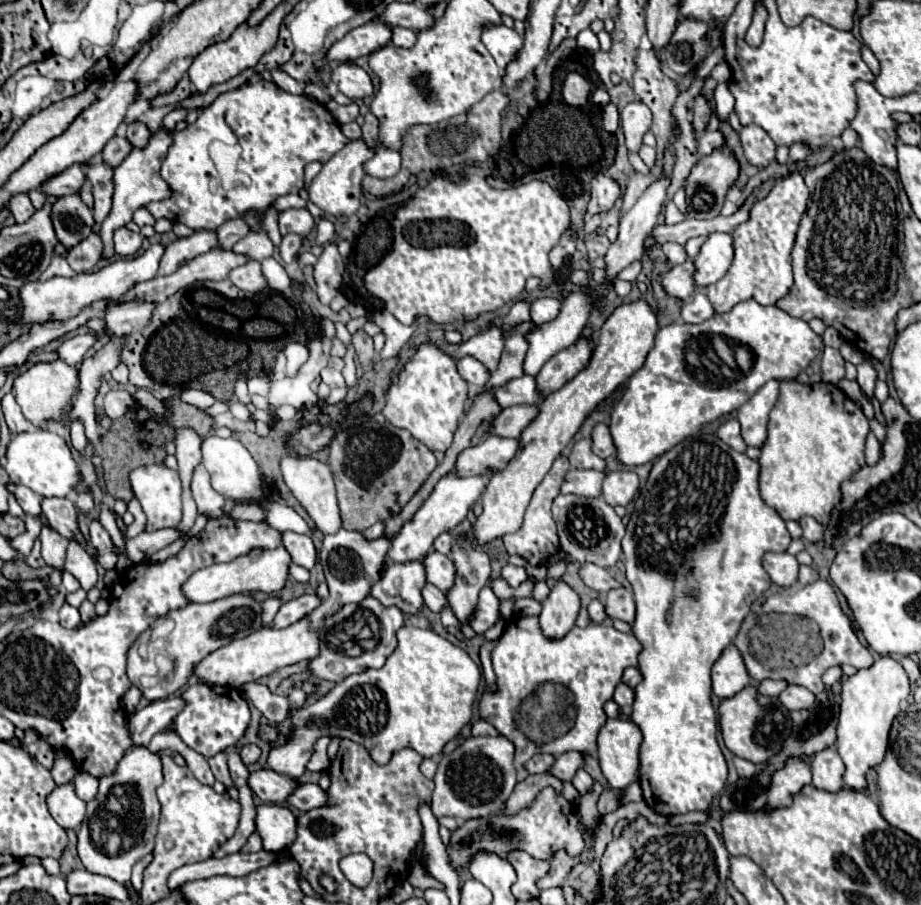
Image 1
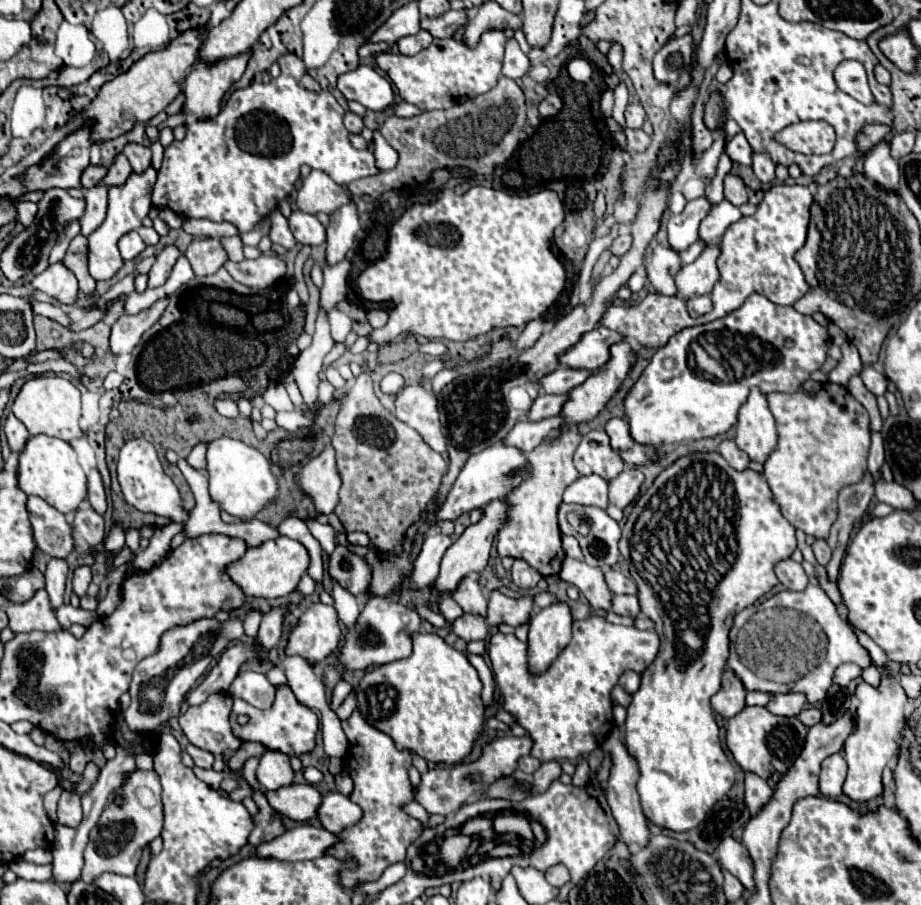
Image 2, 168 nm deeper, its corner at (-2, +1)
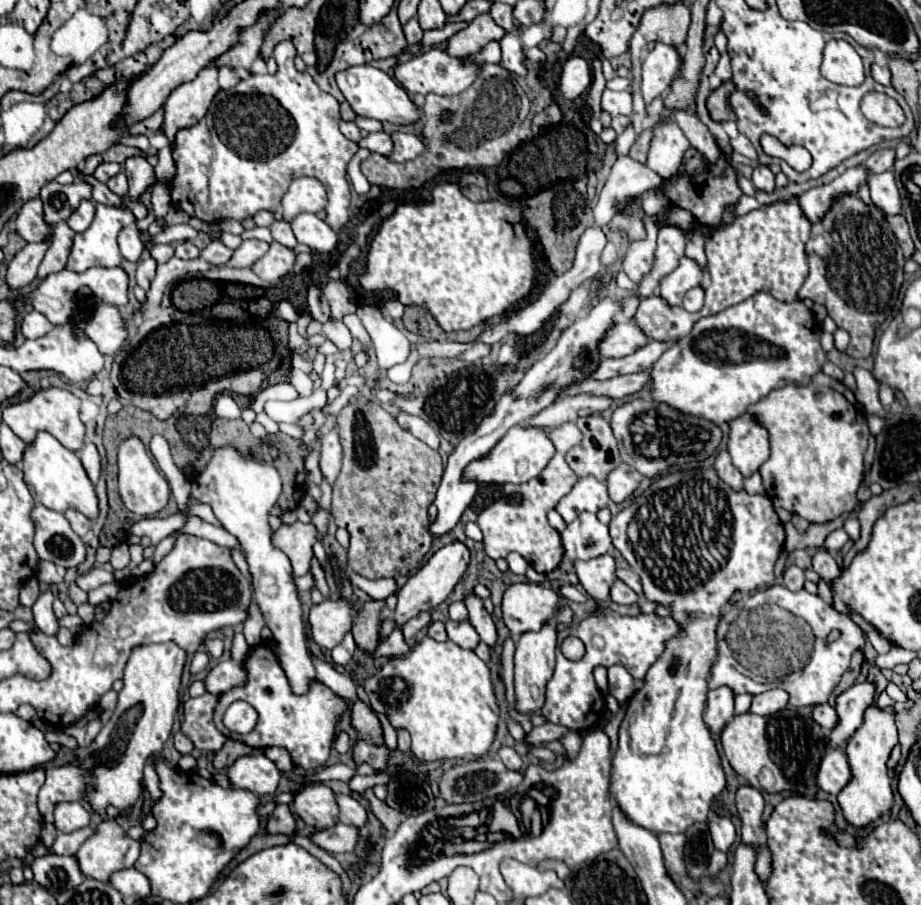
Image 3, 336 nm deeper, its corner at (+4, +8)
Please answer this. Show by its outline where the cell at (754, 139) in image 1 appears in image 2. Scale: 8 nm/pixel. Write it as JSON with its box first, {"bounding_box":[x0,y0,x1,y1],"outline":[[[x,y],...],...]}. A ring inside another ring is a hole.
{"bounding_box":[752,153,776,183],"outline":[[[754,153],[752,159],[754,159],[752,169],[754,169],[756,177],[760,179],[760,183],[774,181],[774,169],[776,169],[776,165],[772,163],[772,159],[766,153]]]}

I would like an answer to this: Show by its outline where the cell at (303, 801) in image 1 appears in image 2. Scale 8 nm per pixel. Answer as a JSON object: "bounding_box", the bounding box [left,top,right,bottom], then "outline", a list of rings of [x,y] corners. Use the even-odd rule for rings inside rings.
{"bounding_box":[318,793,362,833],"outline":[[[326,793],[318,809],[322,827],[330,833],[340,833],[362,819],[362,809],[342,793]]]}

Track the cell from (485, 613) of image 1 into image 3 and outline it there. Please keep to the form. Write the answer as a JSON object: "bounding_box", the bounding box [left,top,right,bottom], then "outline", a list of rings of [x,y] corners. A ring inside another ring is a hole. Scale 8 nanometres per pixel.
{"bounding_box":[502,584,560,638],"outline":[[[512,584],[502,596],[504,624],[512,638],[528,630],[540,630],[544,622],[554,618],[554,610],[560,602],[560,596],[542,584]]]}

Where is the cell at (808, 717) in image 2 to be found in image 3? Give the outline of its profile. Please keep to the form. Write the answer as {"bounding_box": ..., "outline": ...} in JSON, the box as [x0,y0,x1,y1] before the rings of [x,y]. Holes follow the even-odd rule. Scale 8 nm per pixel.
{"bounding_box":[812,704,836,732],"outline":[[[826,704],[826,706],[814,706],[814,710],[812,710],[812,718],[814,718],[814,722],[818,722],[826,732],[828,730],[832,730],[834,726],[836,726],[836,710],[830,706],[830,704]]]}

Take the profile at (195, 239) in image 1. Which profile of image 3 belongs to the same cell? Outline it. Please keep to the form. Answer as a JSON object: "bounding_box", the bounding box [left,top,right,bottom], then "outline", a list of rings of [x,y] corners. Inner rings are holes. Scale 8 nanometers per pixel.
{"bounding_box":[136,258,156,290],"outline":[[[146,258],[146,260],[142,260],[142,262],[138,264],[136,280],[138,280],[138,284],[140,284],[144,290],[148,290],[150,282],[154,280],[154,274],[156,274],[156,260],[154,260],[154,258]]]}

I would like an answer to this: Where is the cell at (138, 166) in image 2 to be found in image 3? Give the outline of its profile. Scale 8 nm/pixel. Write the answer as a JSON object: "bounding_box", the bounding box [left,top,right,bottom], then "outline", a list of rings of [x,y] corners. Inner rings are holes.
{"bounding_box":[124,156,154,200],"outline":[[[130,156],[126,162],[124,162],[124,172],[128,176],[128,182],[130,182],[130,190],[128,190],[128,196],[132,200],[138,200],[138,196],[150,186],[154,184],[154,168],[146,162],[144,156]]]}

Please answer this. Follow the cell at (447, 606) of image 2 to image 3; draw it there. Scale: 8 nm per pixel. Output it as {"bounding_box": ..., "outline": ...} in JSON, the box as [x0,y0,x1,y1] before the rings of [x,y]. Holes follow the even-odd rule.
{"bounding_box":[448,602,468,622],"outline":[[[452,602],[450,608],[448,608],[448,612],[450,612],[450,618],[456,620],[456,622],[462,622],[462,620],[468,618],[468,612],[466,612],[464,602]]]}

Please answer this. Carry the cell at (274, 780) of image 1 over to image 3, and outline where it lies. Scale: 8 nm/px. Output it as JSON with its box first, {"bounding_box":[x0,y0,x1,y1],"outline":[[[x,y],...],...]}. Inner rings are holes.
{"bounding_box":[292,782,338,828],"outline":[[[320,782],[296,792],[292,800],[292,810],[308,826],[314,828],[330,828],[338,822],[334,792]]]}

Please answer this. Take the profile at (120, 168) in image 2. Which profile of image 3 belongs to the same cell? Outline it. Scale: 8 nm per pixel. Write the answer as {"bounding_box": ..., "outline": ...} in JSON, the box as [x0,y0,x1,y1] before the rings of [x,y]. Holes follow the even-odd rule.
{"bounding_box":[108,172,128,196],"outline":[[[122,172],[122,174],[116,174],[114,178],[110,178],[108,182],[108,188],[114,192],[114,194],[118,194],[118,196],[124,196],[126,192],[128,192],[128,180],[126,180],[126,174]]]}

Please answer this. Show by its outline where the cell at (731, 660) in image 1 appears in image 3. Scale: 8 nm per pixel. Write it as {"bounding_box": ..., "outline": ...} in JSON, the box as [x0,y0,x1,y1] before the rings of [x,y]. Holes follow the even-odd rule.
{"bounding_box":[704,686,734,732],"outline":[[[728,686],[708,690],[704,722],[710,732],[720,732],[734,718],[734,692]]]}

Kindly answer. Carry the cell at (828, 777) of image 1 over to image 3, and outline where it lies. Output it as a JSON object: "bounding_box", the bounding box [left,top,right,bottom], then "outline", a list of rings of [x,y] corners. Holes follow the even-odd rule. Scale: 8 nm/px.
{"bounding_box":[816,750,850,794],"outline":[[[840,750],[826,752],[816,774],[820,790],[828,794],[838,794],[848,784],[848,780],[850,780],[850,766],[846,756]]]}

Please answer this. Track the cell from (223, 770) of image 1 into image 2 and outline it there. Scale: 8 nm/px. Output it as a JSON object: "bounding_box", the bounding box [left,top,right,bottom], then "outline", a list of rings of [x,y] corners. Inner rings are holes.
{"bounding_box":[186,743,214,769],"outline":[[[192,743],[186,745],[186,753],[194,759],[196,767],[204,767],[204,769],[210,769],[210,767],[212,767],[212,761],[214,761],[214,755],[212,755],[212,753],[208,753],[208,751],[204,751],[204,749],[198,749],[198,747],[192,745]]]}

